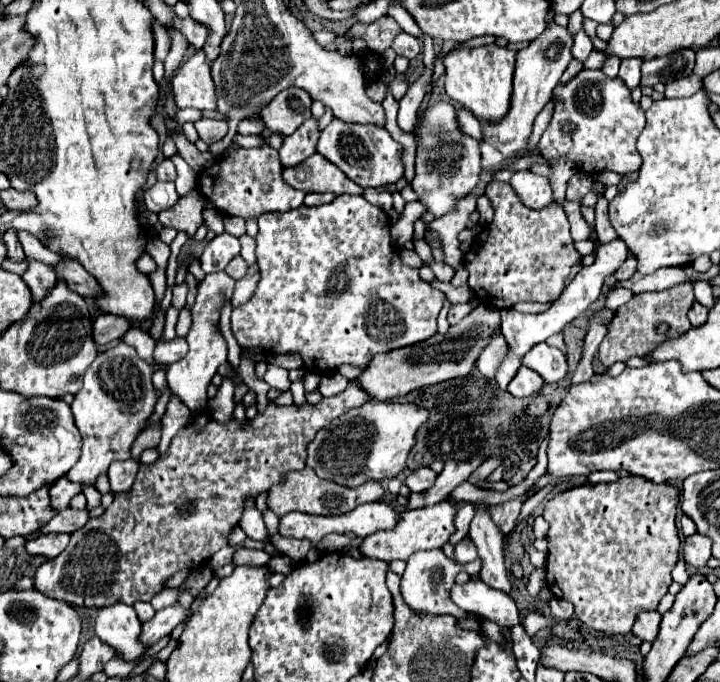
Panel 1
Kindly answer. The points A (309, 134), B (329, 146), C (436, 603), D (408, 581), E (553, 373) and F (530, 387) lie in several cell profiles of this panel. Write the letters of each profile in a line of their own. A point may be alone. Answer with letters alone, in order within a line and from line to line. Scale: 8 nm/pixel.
A
B
C D
E
F

